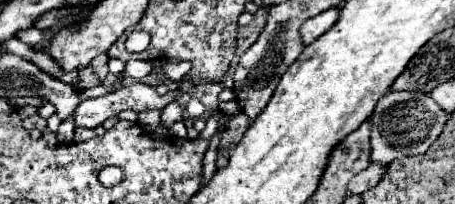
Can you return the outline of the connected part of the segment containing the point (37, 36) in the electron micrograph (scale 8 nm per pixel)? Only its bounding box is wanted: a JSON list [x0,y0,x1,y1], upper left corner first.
[20,28,54,44]

